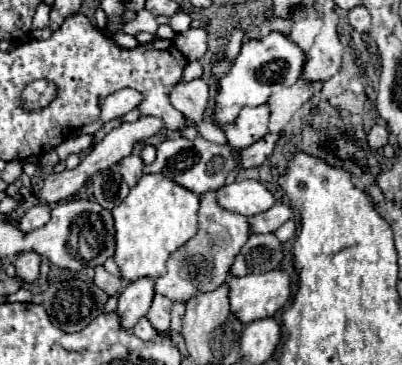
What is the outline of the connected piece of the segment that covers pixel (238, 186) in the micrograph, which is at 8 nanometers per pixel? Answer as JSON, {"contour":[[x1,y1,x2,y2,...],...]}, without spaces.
{"contour":[[254,179,234,181,220,187,216,191,216,201,222,209,230,213,240,213,244,217,258,215,276,203,274,195,260,181]]}

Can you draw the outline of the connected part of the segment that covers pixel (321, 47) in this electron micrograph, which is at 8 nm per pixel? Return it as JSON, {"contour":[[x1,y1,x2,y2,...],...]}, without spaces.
{"contour":[[334,11,322,17,324,25,308,51,308,61,304,65,306,81,326,81,340,71,342,63,342,45,338,41,338,15]]}

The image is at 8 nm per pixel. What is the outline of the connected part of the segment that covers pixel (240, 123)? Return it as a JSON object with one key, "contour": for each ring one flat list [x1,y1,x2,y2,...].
{"contour":[[268,105,242,109,238,119,224,131,228,143,238,151,250,147,268,133,268,117,270,117]]}

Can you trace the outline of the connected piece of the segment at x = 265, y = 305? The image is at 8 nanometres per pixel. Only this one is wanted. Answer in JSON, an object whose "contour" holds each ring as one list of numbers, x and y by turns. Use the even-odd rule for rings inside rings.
{"contour":[[282,269,262,275,228,277,230,311,238,321,252,323,272,317,290,299,290,277]]}

